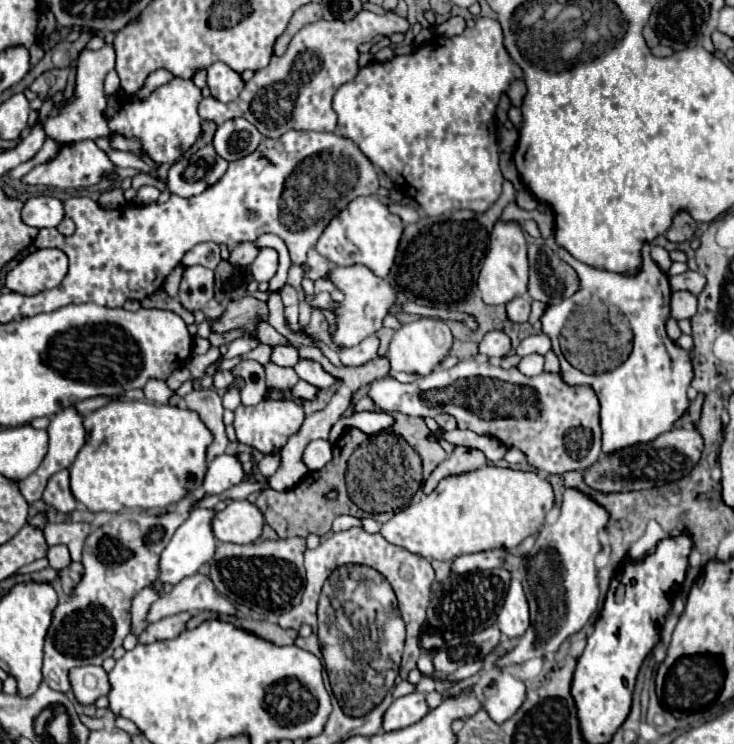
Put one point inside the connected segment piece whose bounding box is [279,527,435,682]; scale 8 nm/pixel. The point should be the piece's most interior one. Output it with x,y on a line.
410,576

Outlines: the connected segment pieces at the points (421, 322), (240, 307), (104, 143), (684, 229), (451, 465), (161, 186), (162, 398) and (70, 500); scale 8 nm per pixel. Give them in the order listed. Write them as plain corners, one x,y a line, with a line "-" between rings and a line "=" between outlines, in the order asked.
417,319
413,323
401,325
389,343
389,365
391,371
405,371
405,373
419,373
427,375
431,373
449,353
453,343
453,335
449,327
441,319
=
247,295
241,299
229,301
225,305
223,315
219,319
211,319
211,331
223,335
235,329
243,329
245,337
255,337
259,321
267,321
267,319
269,319
267,301
=
100,138
94,142
100,149
103,149
103,151
109,155
110,159
113,159
113,163
115,163
117,167
131,167
135,169
141,169
141,171
153,171
153,167
151,167
151,165
147,165
143,159
139,159
139,157
135,157
135,155
131,155
129,152
113,149
109,145
108,139
=
679,211
675,213
673,217
673,223
671,227
667,229
665,237
669,241
675,241
675,243
681,243
681,241
689,241
697,231
697,223
693,221
693,217
687,213
687,211
=
455,447
453,453
443,463
439,463
439,467
435,467
435,471
429,475
429,479
423,485
423,493
431,493
443,477
457,475
463,471
473,471
473,469
485,467
487,463
489,461
483,455
483,451
467,449
467,447
=
139,173
139,175
135,175
135,177
133,177
133,187
139,189
139,187
143,187
143,185
153,185
153,187
157,187
159,191
165,191
165,189
167,189
165,183
157,181
155,177
151,177
151,175
147,175
147,173
=
149,379
147,385
143,387
145,391
145,399
153,401
153,403
167,403
167,399
173,395
173,391
167,387
165,381
159,379
=
67,469
59,471
59,475
51,477
51,483
47,485
43,493
43,501
57,509
59,513
71,513
75,509
75,497
71,495
69,489
69,479
67,479

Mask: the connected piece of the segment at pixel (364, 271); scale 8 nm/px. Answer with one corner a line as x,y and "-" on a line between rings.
351,265
351,267
333,267
327,279
343,293
343,301
337,303
331,299
329,293
317,293
311,279
301,281
301,289
305,295
305,301
313,309
331,311
335,315
335,333
333,341
337,347
353,347
359,345
367,335
373,335
383,325
383,317
389,313
391,305
395,305
395,293
391,291
391,285
385,279
375,277
367,267
363,265

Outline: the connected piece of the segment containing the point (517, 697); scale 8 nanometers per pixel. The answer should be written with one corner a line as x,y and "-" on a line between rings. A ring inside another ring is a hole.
501,671
495,677
495,687
487,691
487,703
483,707
495,723
503,723
517,713
523,701
525,701
523,681
507,671

